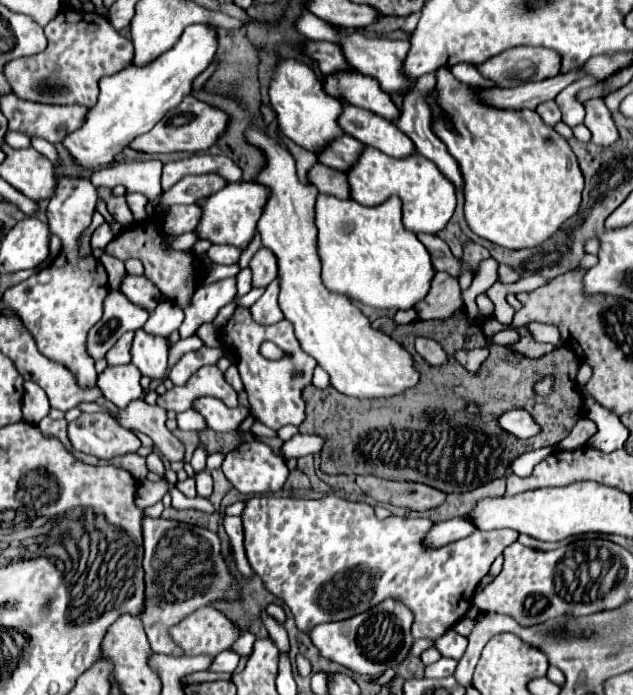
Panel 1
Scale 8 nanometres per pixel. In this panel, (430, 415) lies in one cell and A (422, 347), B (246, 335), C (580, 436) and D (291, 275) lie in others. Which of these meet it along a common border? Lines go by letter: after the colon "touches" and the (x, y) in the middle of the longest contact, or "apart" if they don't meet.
A: touches (429, 363)
B: touches (304, 403)
C: touches (571, 429)
D: touches (400, 393)

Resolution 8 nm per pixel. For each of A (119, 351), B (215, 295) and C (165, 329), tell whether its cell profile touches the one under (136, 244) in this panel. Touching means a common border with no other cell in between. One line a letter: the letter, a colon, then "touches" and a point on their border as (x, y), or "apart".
A: apart
B: touches (193, 296)
C: touches (175, 304)

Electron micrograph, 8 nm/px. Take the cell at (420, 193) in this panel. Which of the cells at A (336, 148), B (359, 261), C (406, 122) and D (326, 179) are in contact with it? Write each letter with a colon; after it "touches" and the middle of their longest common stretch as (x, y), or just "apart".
A: touches (357, 160)
B: touches (385, 201)
C: touches (437, 168)
D: touches (349, 185)

